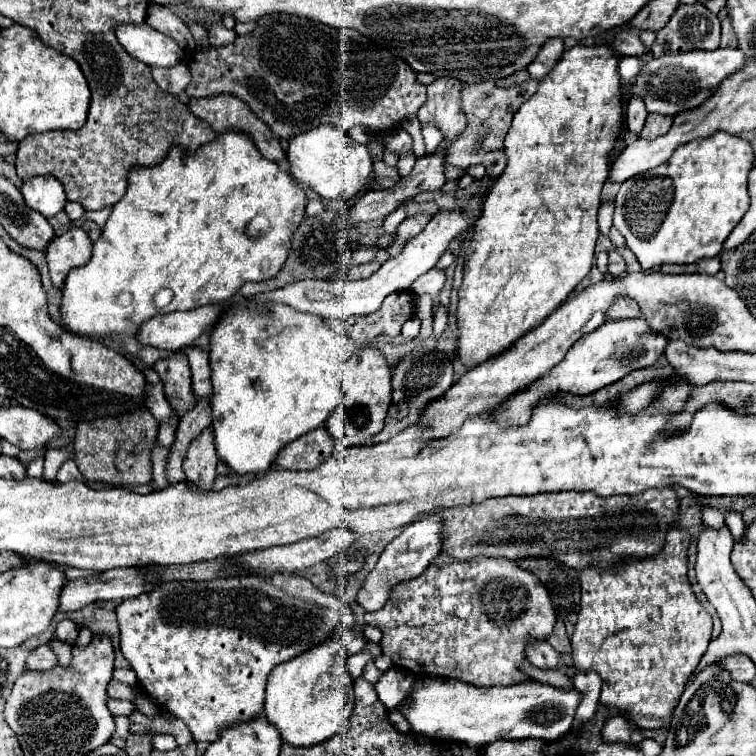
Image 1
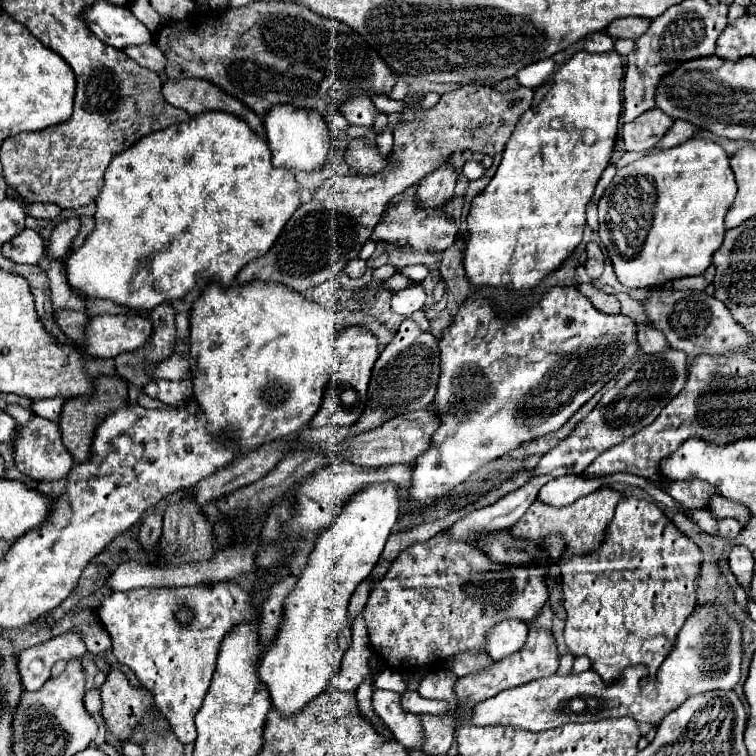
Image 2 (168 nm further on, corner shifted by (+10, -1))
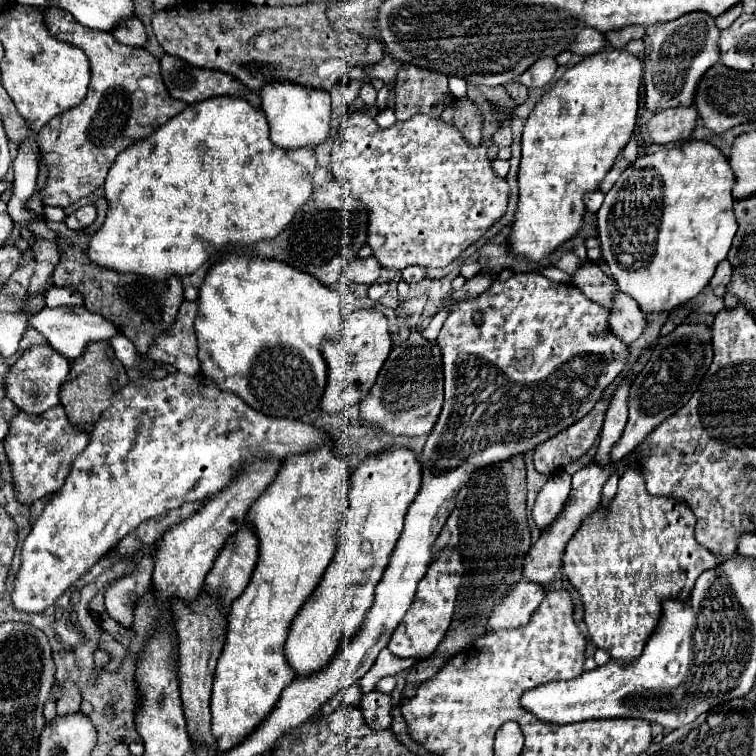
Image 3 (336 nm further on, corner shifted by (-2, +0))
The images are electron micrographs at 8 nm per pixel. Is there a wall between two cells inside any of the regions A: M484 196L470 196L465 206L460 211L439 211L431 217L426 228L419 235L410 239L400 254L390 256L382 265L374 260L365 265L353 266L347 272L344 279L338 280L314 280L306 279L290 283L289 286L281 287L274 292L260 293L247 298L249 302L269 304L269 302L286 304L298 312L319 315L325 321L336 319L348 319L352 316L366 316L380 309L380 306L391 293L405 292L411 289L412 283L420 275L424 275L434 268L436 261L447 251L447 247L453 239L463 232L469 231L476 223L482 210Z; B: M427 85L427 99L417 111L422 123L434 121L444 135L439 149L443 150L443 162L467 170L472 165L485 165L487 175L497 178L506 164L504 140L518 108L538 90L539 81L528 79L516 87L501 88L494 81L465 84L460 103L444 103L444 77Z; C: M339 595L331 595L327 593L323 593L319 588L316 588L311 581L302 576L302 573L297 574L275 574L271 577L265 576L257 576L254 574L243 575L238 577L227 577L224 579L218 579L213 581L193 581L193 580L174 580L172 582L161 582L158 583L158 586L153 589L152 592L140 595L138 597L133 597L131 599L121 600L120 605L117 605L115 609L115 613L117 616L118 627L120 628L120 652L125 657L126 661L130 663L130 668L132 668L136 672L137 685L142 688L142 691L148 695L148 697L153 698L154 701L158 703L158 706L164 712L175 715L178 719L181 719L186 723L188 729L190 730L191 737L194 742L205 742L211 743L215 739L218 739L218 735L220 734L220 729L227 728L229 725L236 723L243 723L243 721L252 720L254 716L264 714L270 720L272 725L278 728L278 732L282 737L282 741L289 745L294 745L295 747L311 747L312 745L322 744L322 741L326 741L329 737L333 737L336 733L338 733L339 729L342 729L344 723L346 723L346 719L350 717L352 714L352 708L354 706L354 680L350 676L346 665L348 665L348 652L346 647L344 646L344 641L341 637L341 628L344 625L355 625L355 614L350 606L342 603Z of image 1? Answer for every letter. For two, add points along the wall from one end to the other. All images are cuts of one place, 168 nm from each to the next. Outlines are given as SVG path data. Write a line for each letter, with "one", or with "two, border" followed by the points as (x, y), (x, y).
A: two, border (381, 265), (375, 272), (365, 278), (346, 278)
B: two, border (460, 103), (460, 111), (465, 119), (464, 128), (450, 139), (444, 138)
C: two, border (340, 628), (338, 627), (324, 640), (278, 664), (269, 673), (264, 687), (263, 713)

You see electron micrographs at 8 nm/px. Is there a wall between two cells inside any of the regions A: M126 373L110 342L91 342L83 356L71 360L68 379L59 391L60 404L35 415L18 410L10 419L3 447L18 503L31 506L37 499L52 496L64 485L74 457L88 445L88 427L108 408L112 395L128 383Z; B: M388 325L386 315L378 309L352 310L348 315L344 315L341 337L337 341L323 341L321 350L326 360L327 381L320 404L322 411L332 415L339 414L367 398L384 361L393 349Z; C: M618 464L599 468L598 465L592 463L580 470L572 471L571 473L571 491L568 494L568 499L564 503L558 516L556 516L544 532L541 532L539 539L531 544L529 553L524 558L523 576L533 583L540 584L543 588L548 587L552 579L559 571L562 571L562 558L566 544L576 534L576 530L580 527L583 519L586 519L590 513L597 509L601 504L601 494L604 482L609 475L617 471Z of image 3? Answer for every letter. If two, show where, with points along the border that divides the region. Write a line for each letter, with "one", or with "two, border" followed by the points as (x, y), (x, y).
A: two, border (61, 403), (69, 420), (78, 427), (87, 427)
B: one
C: one

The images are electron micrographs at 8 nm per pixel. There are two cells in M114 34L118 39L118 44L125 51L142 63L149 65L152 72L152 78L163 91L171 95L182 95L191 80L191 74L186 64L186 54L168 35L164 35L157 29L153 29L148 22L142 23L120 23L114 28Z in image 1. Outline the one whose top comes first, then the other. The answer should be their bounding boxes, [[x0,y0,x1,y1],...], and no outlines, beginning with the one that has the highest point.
[[114,22,186,68],[151,59,191,95]]

